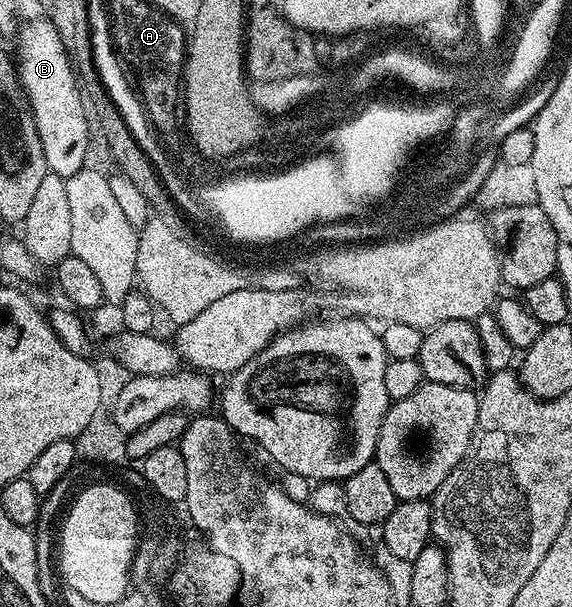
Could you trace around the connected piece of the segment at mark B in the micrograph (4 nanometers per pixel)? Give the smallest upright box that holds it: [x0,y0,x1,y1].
[16,19,91,177]

